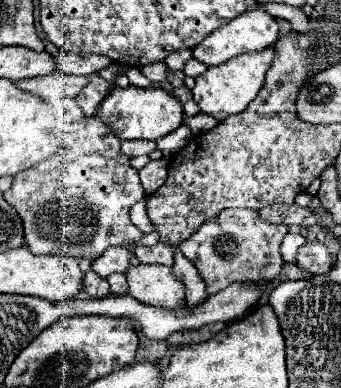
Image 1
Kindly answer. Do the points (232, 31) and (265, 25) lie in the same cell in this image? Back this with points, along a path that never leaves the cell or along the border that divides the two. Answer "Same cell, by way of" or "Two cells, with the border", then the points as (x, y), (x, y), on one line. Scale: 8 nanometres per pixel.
Same cell, by way of (232, 29)

